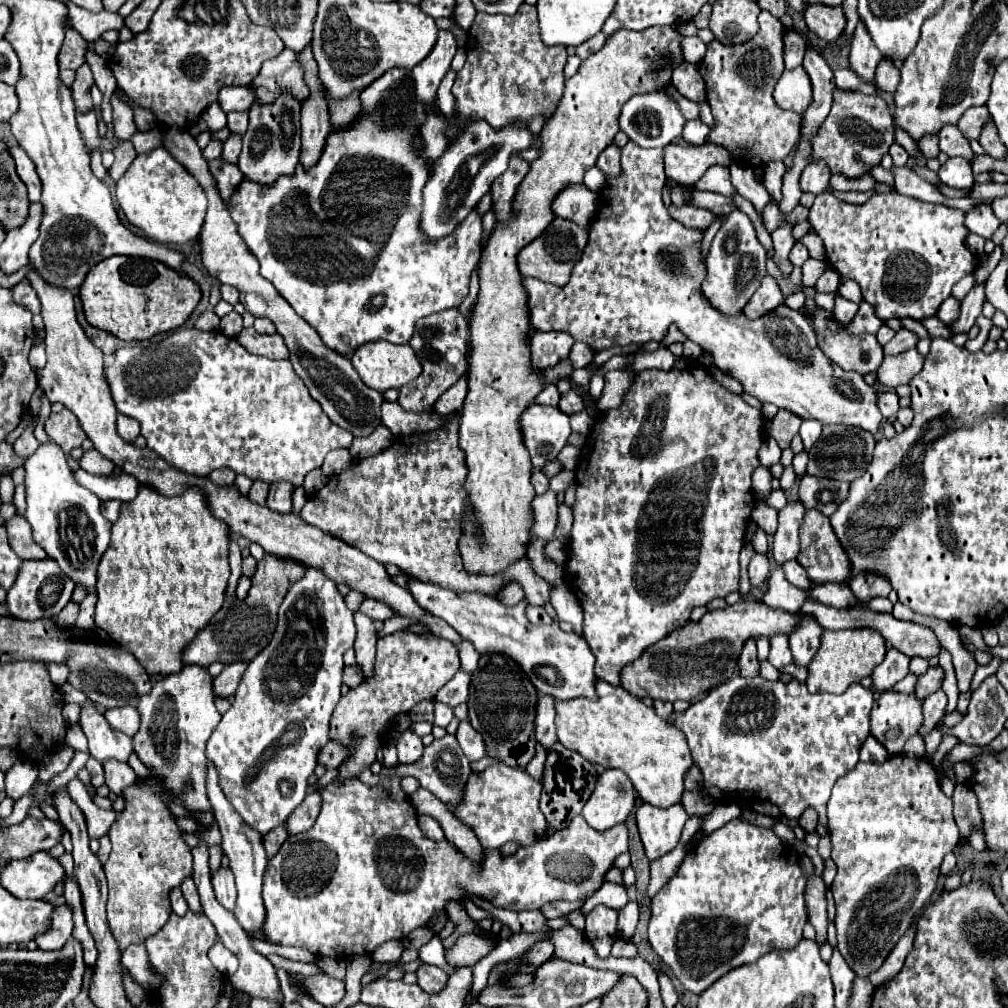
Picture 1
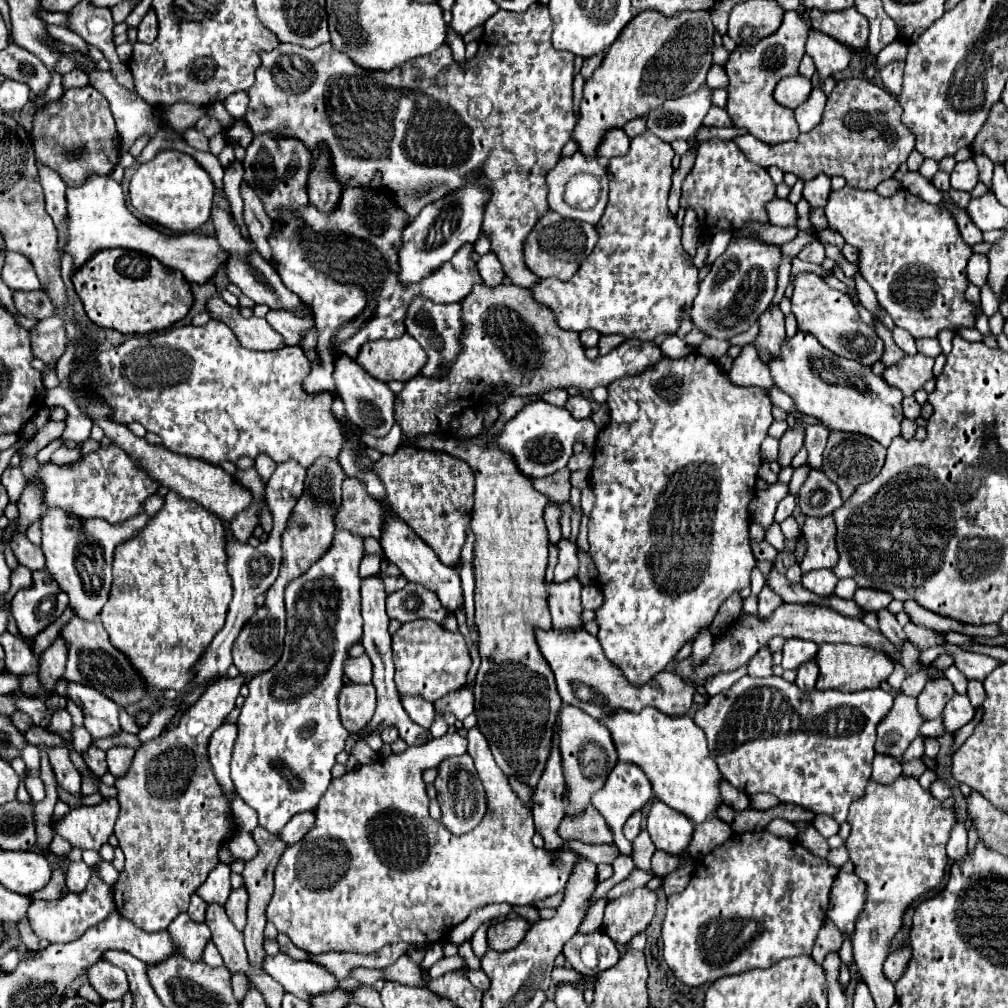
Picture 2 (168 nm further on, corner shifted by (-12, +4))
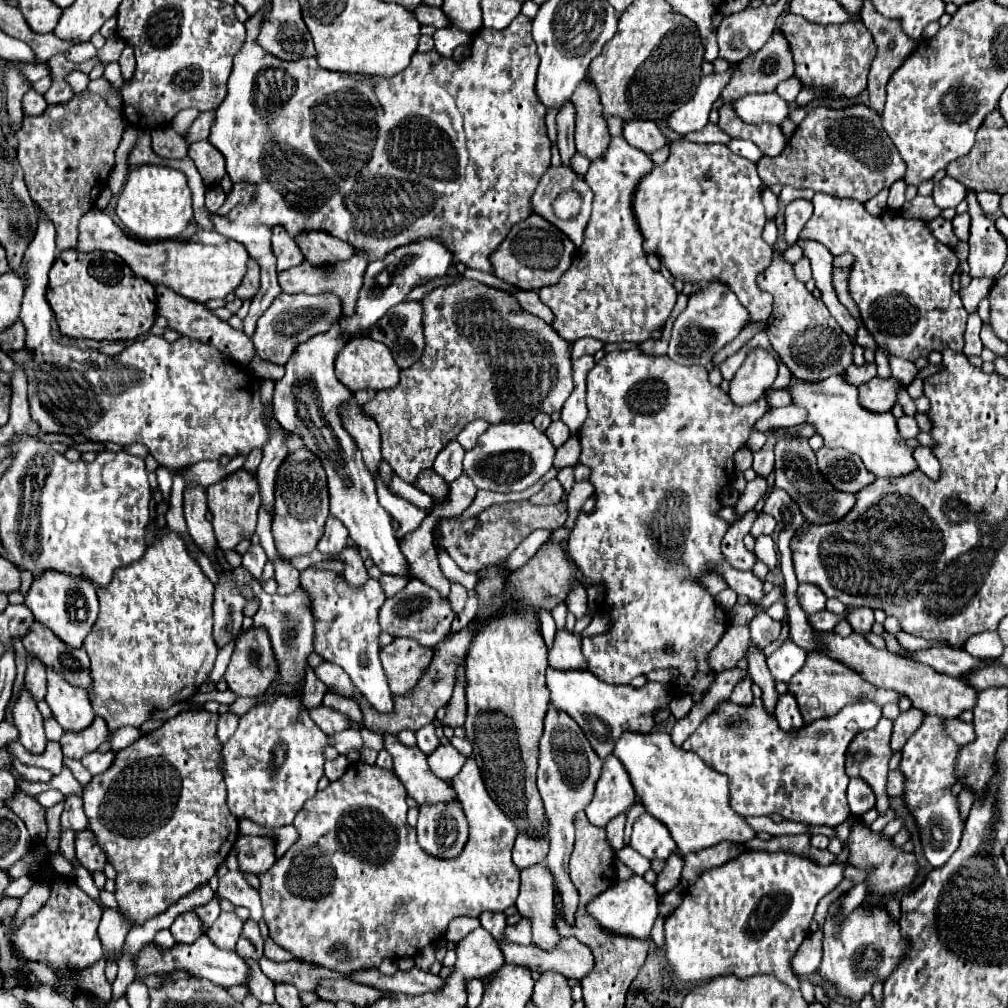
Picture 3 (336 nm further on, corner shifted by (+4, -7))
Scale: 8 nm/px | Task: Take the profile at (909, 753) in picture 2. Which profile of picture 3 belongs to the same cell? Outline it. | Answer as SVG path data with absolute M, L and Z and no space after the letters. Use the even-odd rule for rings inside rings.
M946 719L944 731L948 731L948 737L952 737L958 745L966 745L974 739L974 729L970 723L964 723L960 719Z

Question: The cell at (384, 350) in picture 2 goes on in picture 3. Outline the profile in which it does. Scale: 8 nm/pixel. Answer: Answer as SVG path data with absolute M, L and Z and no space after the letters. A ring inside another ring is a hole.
M354 337L336 357L336 377L350 391L358 391L358 389L382 391L396 387L396 383L400 381L400 367L392 359L392 353L388 351L388 347L384 347L384 343L378 343L370 337Z

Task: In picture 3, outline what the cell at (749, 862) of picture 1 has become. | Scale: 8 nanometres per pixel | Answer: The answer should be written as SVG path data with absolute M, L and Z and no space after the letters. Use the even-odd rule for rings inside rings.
M744 851L744 853L740 853L738 857L734 857L734 859L730 859L730 861L726 861L724 865L720 865L720 867L712 867L712 869L708 869L708 871L704 871L700 877L698 877L698 881L694 883L694 885L690 885L688 889L686 889L686 895L684 895L684 899L682 899L682 903L672 911L672 915L670 917L666 917L666 925L664 925L664 931L666 931L666 937L664 937L664 951L666 951L666 965L670 967L670 973L672 973L672 977L674 979L678 979L678 981L682 981L682 983L704 983L704 981L710 981L710 979L714 979L714 977L720 977L720 975L736 975L736 977L740 977L740 979L748 979L748 977L754 977L754 975L766 975L766 973L770 973L770 975L776 975L786 987L792 987L792 989L797 990L798 985L800 985L800 981L798 981L798 977L796 977L796 973L794 973L794 969L792 969L792 957L796 955L796 951L798 951L798 947L802 945L802 941L810 935L810 923L812 923L812 917L814 917L814 909L816 909L816 905L818 905L818 901L824 897L824 895L828 895L840 881L842 881L842 867L844 867L846 863L842 863L842 865L836 865L836 863L832 863L832 865L826 865L826 867L822 867L822 865L816 865L814 861L810 861L810 859L806 859L806 857L798 857L798 855L792 855L792 853L784 853L784 851L780 851L780 853L762 853L762 851Z

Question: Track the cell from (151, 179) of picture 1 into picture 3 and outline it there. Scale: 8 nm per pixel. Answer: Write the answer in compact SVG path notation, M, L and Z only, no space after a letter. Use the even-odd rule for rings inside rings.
M140 165L128 171L124 189L116 201L116 215L126 229L146 241L160 241L180 235L194 219L192 193L186 177L170 167L162 165Z

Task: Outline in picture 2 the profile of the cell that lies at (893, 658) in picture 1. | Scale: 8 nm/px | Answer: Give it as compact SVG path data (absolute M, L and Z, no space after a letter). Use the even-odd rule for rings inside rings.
M882 608L882 610L878 612L878 626L880 626L880 632L882 632L884 636L888 636L888 640L892 640L892 644L902 644L902 642L906 640L904 630L902 630L902 626L898 624L896 616L890 614L886 608Z

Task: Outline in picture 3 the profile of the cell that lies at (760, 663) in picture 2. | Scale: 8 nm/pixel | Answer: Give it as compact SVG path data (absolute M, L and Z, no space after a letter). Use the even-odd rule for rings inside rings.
M750 677L742 679L742 681L734 687L734 691L732 691L732 695L730 695L730 701L732 701L732 703L738 703L738 705L750 705L752 699L754 699L754 695L752 695L752 691L750 691L750 685L752 685L752 679L750 679Z

